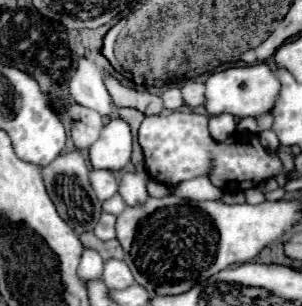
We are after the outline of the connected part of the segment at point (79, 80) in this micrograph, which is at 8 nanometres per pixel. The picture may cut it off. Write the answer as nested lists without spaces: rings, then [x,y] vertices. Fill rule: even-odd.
[[[79,59],[77,73],[69,81],[69,93],[77,103],[97,111],[101,117],[109,119],[115,113],[113,101],[109,99],[109,91],[103,83],[103,73],[91,59]]]

